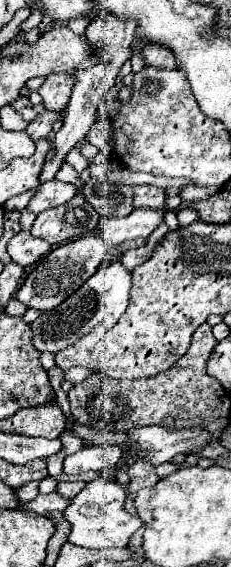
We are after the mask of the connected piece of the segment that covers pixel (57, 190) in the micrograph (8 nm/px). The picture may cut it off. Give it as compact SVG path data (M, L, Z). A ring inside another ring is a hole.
M52 180L52 182L46 182L38 188L38 192L34 194L34 198L30 200L30 204L26 208L34 214L40 214L42 210L50 210L54 206L60 206L74 196L76 196L76 188L72 184Z

